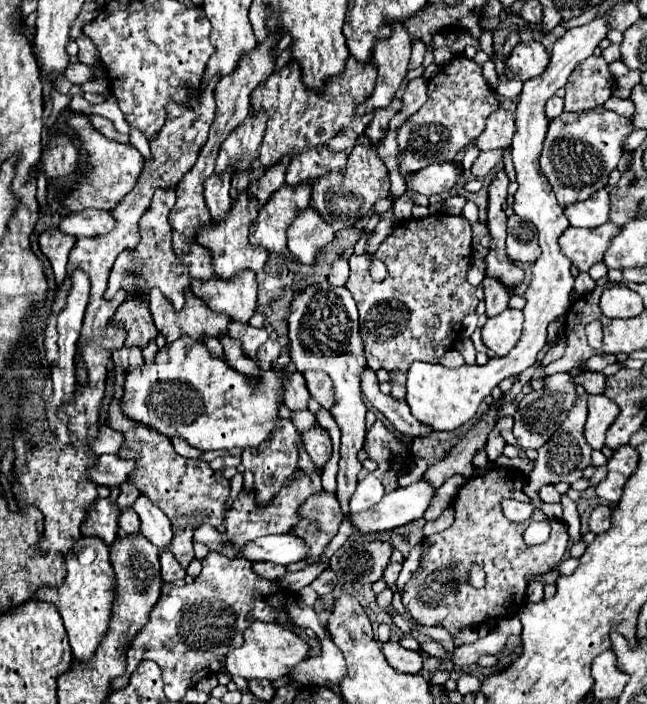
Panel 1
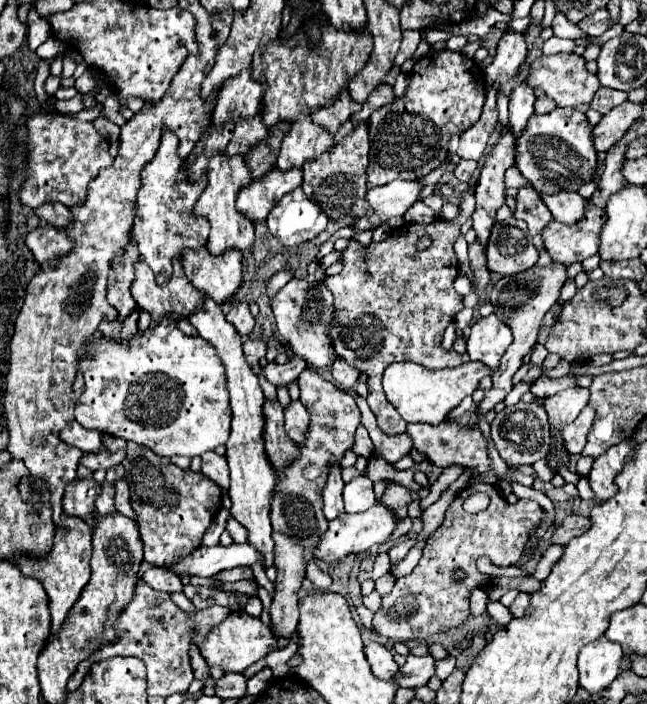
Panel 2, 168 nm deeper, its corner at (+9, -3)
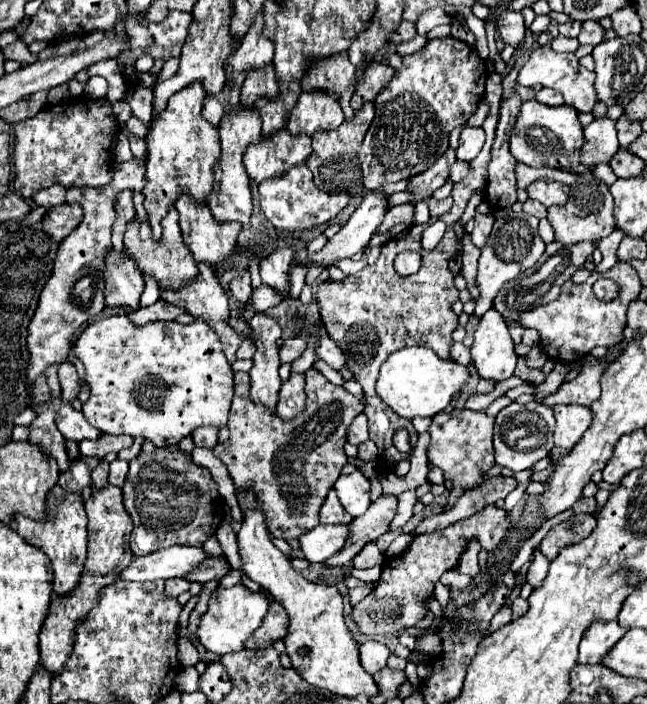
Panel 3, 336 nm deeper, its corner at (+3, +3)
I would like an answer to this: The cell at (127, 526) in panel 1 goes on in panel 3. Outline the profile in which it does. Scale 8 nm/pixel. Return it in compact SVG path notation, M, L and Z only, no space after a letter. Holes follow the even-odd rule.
M100 460L100 464L94 468L92 486L94 490L102 490L104 486L108 486L108 462L106 460Z

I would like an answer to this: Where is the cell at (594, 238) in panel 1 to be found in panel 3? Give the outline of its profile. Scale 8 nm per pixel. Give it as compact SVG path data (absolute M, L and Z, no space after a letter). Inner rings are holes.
M576 182L570 186L570 200L566 206L552 206L548 208L548 222L556 232L556 242L568 246L576 242L600 242L608 236L616 222L614 222L614 198L604 182Z

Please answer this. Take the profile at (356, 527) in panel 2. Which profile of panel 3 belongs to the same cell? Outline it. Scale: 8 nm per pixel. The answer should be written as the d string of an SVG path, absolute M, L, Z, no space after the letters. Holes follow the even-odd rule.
M320 524L300 536L300 546L308 562L326 562L338 550L344 548L348 540L350 526L328 526Z

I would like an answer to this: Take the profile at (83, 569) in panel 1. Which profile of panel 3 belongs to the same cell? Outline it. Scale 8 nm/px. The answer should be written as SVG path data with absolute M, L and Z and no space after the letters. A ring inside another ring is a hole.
M56 486L48 494L48 518L46 522L36 522L26 516L16 514L16 532L32 546L40 548L52 562L54 568L54 594L56 596L68 596L76 590L80 584L84 562L88 554L88 532L86 532L86 514L84 514L84 500L80 494L70 494Z

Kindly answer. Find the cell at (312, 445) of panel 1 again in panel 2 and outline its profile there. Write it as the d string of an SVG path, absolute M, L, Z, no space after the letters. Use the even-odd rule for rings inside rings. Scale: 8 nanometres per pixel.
M292 400L286 408L284 408L284 428L286 428L286 434L296 442L300 444L304 440L304 434L306 434L306 428L308 428L308 412L306 408L302 406L300 400Z

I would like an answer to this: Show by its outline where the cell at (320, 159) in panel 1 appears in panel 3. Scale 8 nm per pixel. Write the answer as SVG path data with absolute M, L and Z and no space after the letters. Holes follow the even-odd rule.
M302 92L288 118L288 132L292 136L312 136L318 130L336 130L344 122L344 112L338 98L326 92Z

